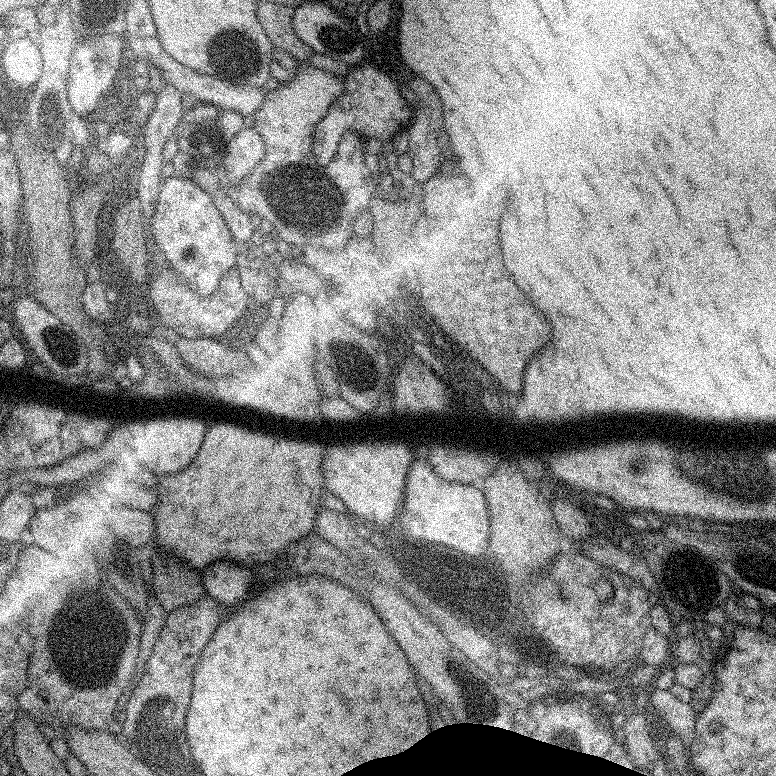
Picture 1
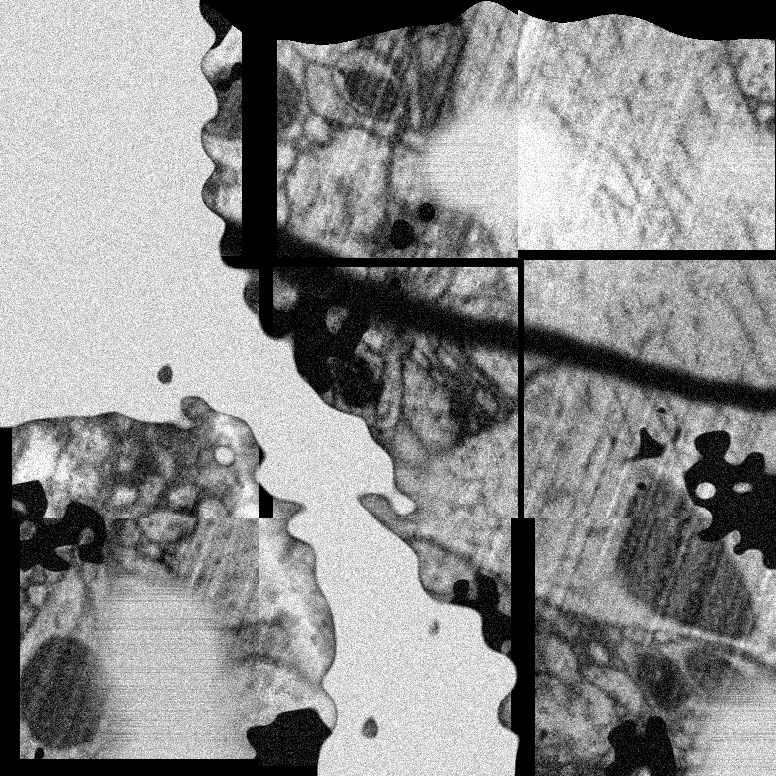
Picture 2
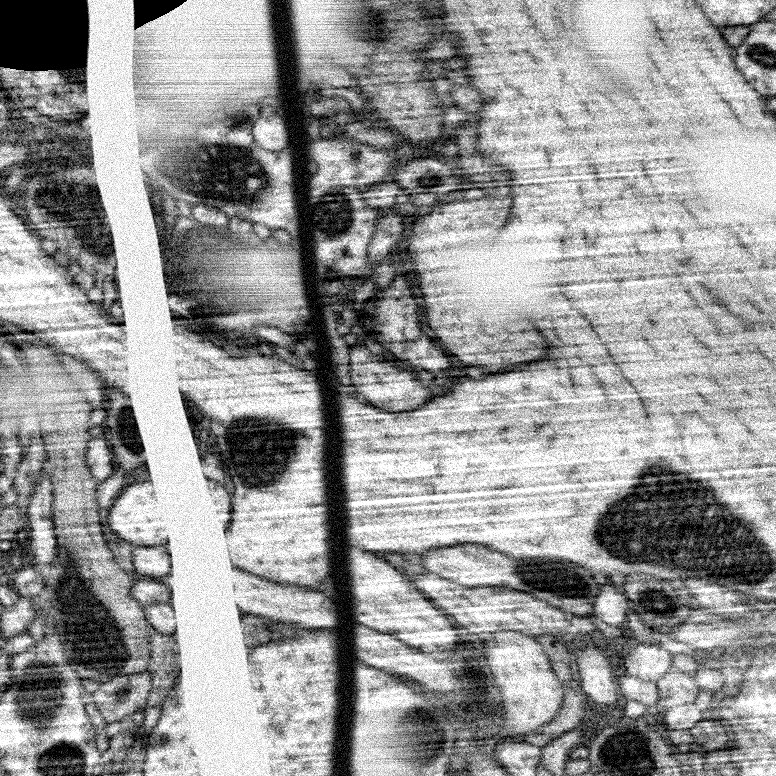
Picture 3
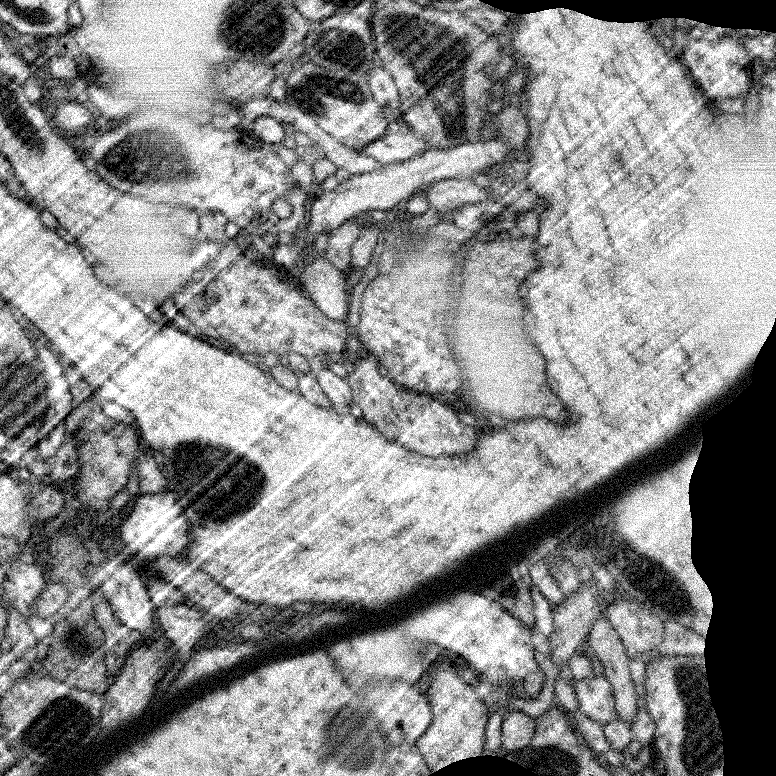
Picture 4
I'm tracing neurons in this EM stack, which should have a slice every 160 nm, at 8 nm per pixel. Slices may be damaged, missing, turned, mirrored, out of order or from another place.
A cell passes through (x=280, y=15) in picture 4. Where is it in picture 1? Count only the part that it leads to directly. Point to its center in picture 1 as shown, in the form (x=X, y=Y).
(x=203, y=20)

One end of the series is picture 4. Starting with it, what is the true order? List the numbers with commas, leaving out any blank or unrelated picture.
4, 3, 2, 1

